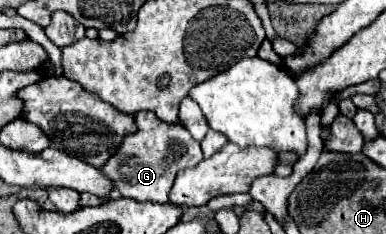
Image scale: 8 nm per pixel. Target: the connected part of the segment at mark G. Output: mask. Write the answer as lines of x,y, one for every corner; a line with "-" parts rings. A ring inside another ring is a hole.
138,111
134,113
134,119
138,123
138,131
122,139
122,147
118,147
118,151
100,167
100,171
112,179
112,185
122,193
122,197
166,203
178,171
196,167
204,159
200,143
192,139
192,135
180,123
166,123
152,111

